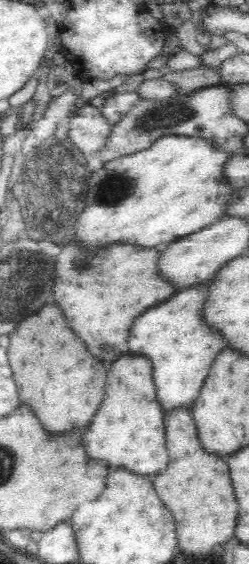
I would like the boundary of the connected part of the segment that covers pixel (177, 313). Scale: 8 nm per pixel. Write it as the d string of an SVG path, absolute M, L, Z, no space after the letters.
M204 285L174 294L167 303L157 305L156 308L151 308L141 317L137 317L126 340L126 354L131 357L144 357L151 364L157 402L161 406L164 417L180 410L191 410L201 392L203 382L213 365L213 361L224 349L222 337L207 329L199 319L198 311L203 298Z

